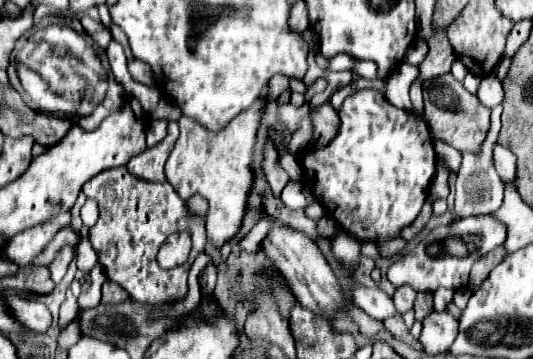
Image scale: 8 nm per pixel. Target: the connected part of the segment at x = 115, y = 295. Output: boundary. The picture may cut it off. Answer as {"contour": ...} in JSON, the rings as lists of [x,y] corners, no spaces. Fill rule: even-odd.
{"contour":[[[106,280],[102,284],[102,304],[120,304],[126,300],[126,292],[122,292],[122,288],[118,288],[118,284]]]}

